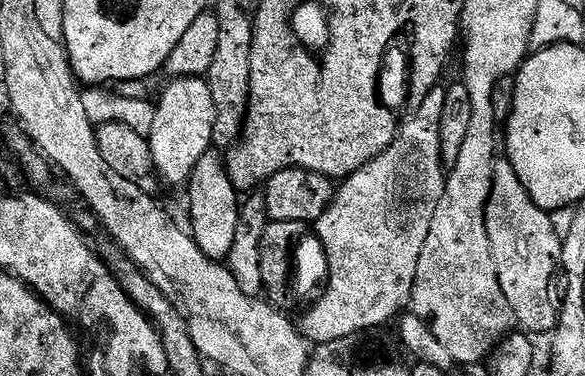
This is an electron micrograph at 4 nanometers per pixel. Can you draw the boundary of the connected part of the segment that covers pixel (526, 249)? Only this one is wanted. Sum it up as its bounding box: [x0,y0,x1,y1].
[484,160,562,335]

